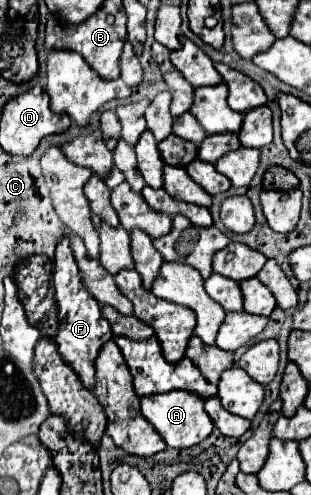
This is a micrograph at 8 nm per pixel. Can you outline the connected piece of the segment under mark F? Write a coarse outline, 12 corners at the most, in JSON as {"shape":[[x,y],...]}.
{"shape":[[67,237],[53,269],[61,357],[95,385],[99,347],[113,337],[85,289]]}

